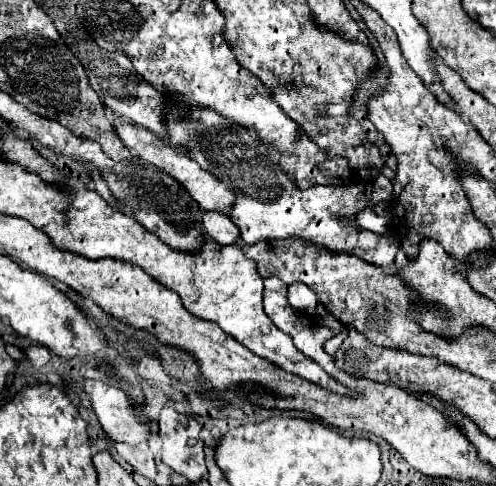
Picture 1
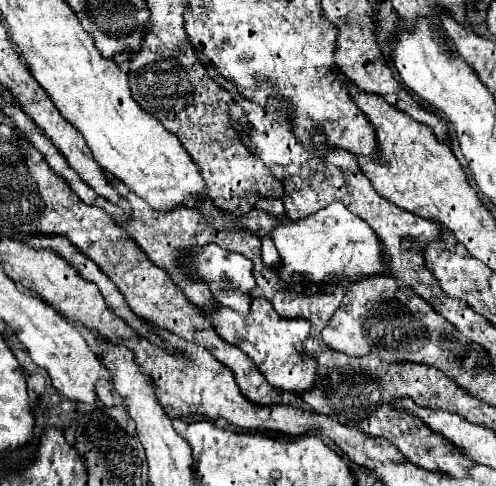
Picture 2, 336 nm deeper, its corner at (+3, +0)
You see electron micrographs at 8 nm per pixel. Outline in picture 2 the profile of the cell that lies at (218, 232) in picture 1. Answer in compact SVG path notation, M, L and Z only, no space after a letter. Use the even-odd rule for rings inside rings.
M265 236L263 238L263 262L267 266L273 266L273 268L279 264L279 252L277 252L271 236Z

